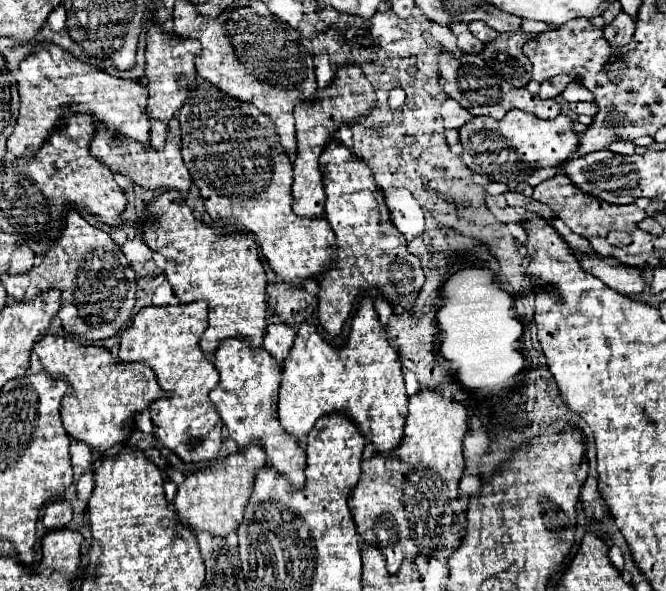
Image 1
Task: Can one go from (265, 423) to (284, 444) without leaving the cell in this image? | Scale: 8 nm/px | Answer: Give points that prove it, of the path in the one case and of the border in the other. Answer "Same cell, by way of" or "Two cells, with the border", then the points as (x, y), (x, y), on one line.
Same cell, by way of (269, 438)

